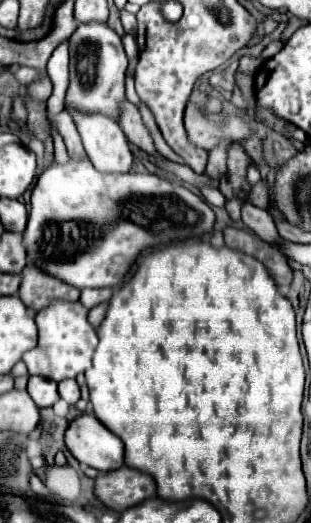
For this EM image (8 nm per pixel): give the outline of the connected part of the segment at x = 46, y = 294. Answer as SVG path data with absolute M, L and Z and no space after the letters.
M27 264L23 270L21 286L19 286L19 298L27 306L41 310L45 304L49 304L55 298L79 300L79 290L75 286L69 286L67 282L61 282L61 280L37 270L37 266Z

